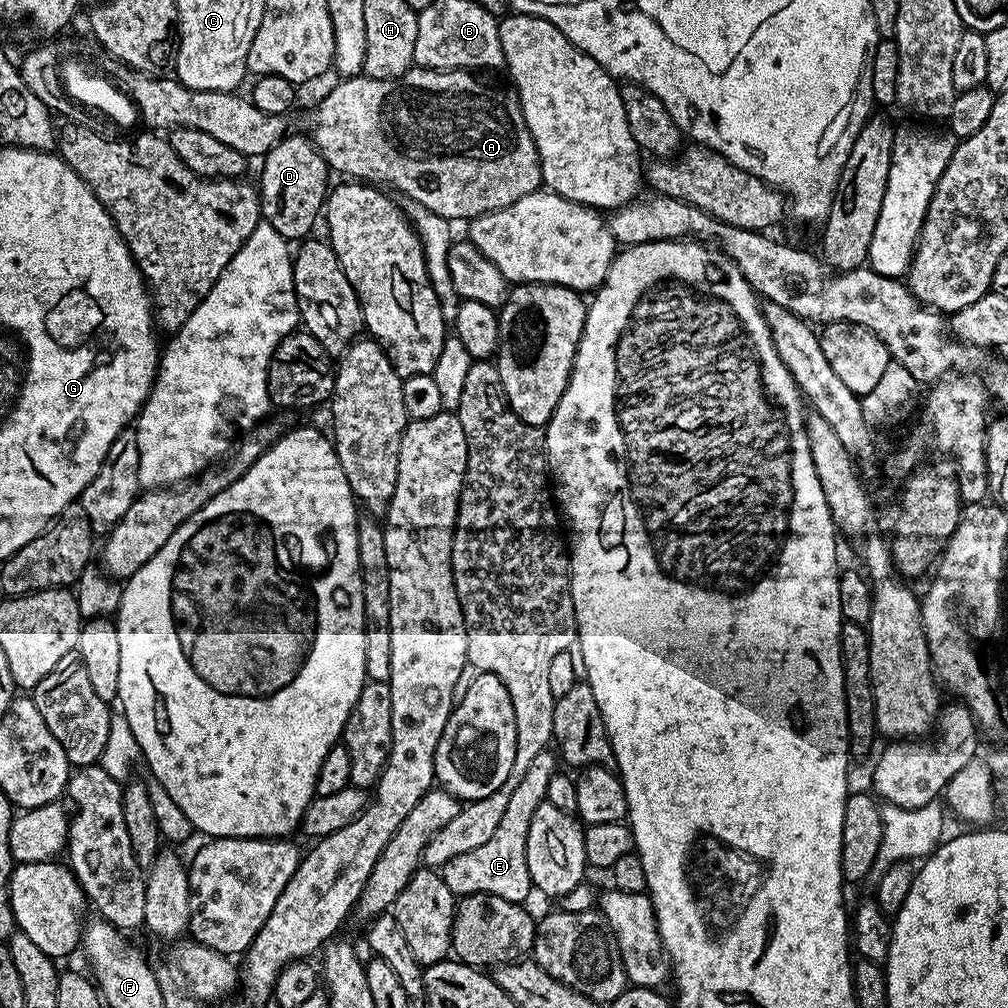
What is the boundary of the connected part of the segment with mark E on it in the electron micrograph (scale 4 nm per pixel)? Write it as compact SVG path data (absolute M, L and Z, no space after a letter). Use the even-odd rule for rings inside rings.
M549 750L538 754L533 764L527 768L522 782L514 789L514 795L506 806L506 814L502 814L502 822L498 822L498 830L482 846L469 850L467 854L458 854L458 858L450 858L442 869L446 886L456 897L463 898L470 894L486 894L506 898L515 904L524 904L528 892L533 891L530 870L526 866L526 834L530 834L530 818L534 818L534 810L546 800L546 786L550 786L550 778L557 775L558 756Z

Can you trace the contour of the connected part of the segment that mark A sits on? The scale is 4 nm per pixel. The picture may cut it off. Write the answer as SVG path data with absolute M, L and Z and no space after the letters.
M413 66L406 74L402 74L393 80L375 80L363 74L349 76L341 79L341 84L336 84L324 96L324 101L317 106L316 112L308 116L307 135L310 137L316 149L322 154L329 169L333 173L341 172L341 177L351 178L356 182L375 182L380 186L387 186L389 189L397 188L402 197L421 203L426 209L442 218L457 222L471 222L478 216L485 216L487 212L497 212L514 202L518 198L526 198L526 194L537 191L541 187L540 178L540 155L536 149L534 138L524 121L524 115L520 112L520 105L515 99L505 100L500 92L492 88L486 88L475 80L473 73L468 70L458 72L437 72L434 68L417 68Z

